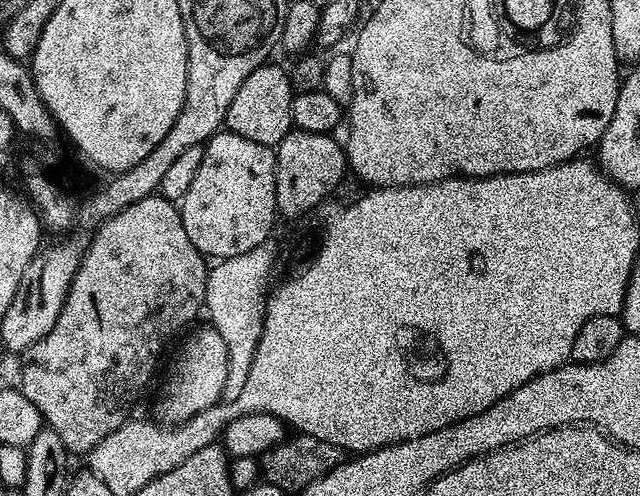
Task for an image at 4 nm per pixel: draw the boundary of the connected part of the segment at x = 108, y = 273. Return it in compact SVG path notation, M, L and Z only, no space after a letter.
M158 193L150 195L129 205L129 209L121 209L121 213L117 213L106 219L104 223L98 224L94 231L95 236L92 237L91 243L89 239L86 244L83 260L79 262L79 268L71 282L71 288L67 291L65 305L57 317L57 325L53 325L53 329L49 329L49 333L45 333L45 337L41 337L41 341L37 341L33 346L27 348L22 356L22 359L24 358L23 372L19 375L20 384L18 383L23 395L29 397L29 401L33 401L33 405L37 405L44 424L51 427L53 433L57 433L57 437L61 437L61 445L65 445L65 449L72 456L86 456L98 443L105 441L105 437L109 437L109 433L113 433L122 423L127 422L132 414L131 406L138 401L139 394L147 387L147 382L154 377L155 366L158 365L159 358L162 357L163 350L167 347L167 342L182 327L188 326L187 328L190 328L196 322L194 319L198 317L199 311L201 315L207 302L208 260L197 249L197 245L193 245L193 241L189 241L189 233L185 233L180 208L172 200L164 199Z

